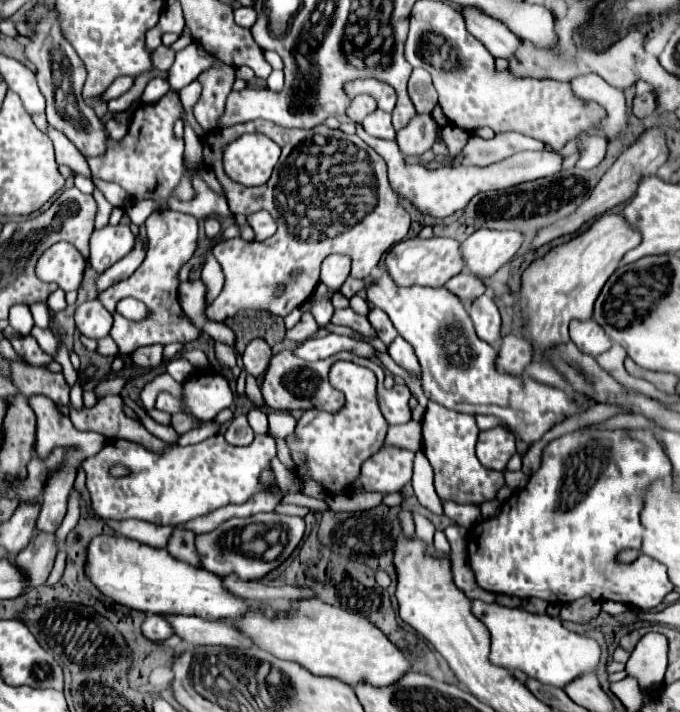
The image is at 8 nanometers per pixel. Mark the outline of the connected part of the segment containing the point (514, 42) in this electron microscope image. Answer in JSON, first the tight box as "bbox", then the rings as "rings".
{"bbox":[462,6,520,60],"rings":[[[462,6],[462,16],[466,28],[488,48],[494,58],[508,60],[516,52],[520,40],[500,20],[476,10],[474,6]]]}

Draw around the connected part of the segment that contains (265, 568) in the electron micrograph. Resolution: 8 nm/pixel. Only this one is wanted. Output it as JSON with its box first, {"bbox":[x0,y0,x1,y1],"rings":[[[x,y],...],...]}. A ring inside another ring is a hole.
{"bbox":[196,512,304,580],"rings":[[[264,512],[250,518],[230,518],[228,522],[220,524],[214,532],[198,534],[196,536],[196,548],[202,558],[202,566],[212,574],[238,574],[242,580],[260,580],[274,568],[278,568],[300,544],[304,536],[304,518],[298,516],[286,516],[276,512]],[[282,532],[288,534],[288,544],[276,558],[266,558],[264,554],[280,540]]]}

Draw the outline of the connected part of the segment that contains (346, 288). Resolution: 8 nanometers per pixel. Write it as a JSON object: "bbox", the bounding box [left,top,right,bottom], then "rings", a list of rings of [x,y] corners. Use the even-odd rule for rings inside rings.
{"bbox":[342,278,364,298],"rings":[[[348,278],[346,282],[344,282],[344,286],[342,286],[342,294],[346,296],[346,298],[352,298],[356,292],[360,292],[360,290],[364,290],[364,282],[362,280],[354,280],[354,278]]]}

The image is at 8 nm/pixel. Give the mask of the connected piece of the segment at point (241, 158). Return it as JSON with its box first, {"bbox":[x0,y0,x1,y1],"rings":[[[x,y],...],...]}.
{"bbox":[222,134,280,186],"rings":[[[244,134],[230,142],[222,154],[222,166],[228,178],[242,186],[266,184],[276,162],[280,146],[264,134]]]}

